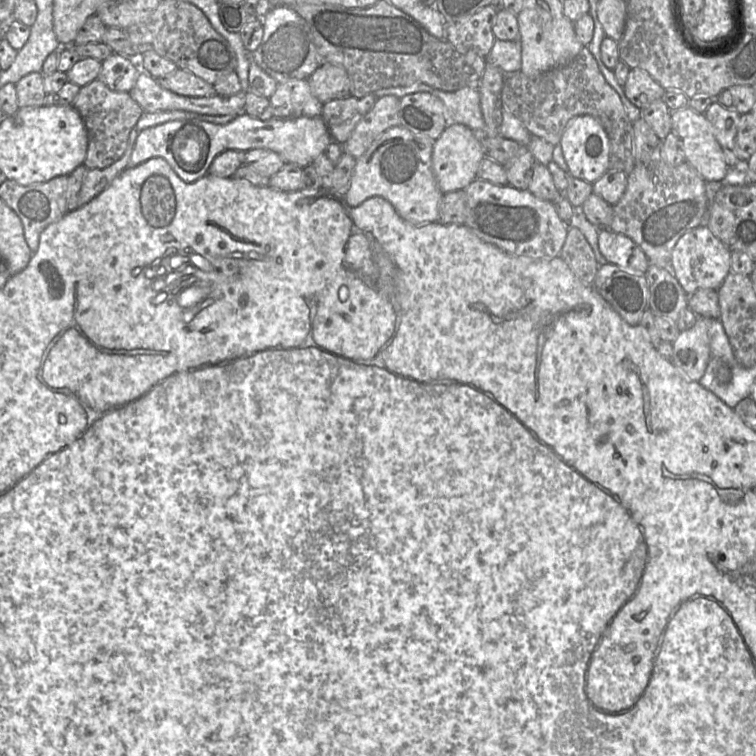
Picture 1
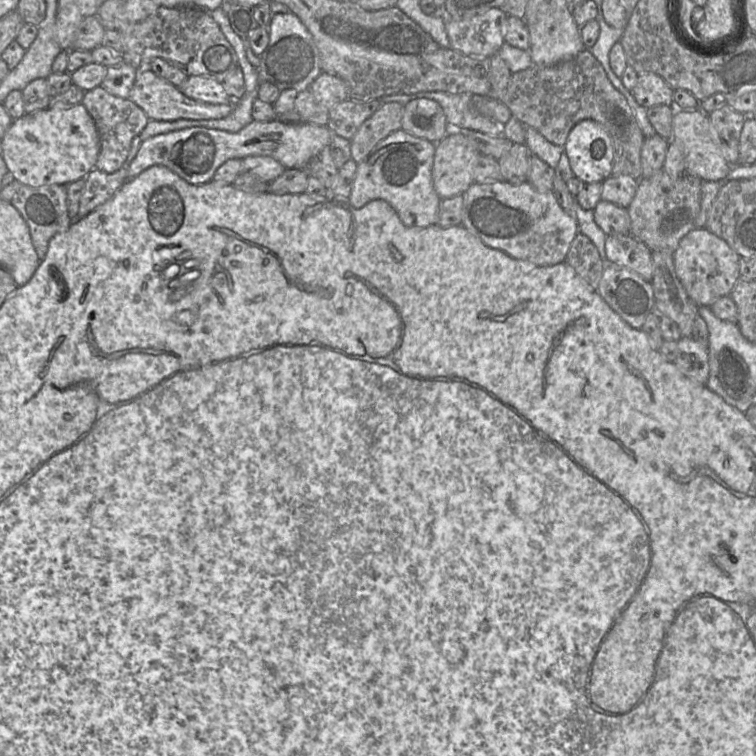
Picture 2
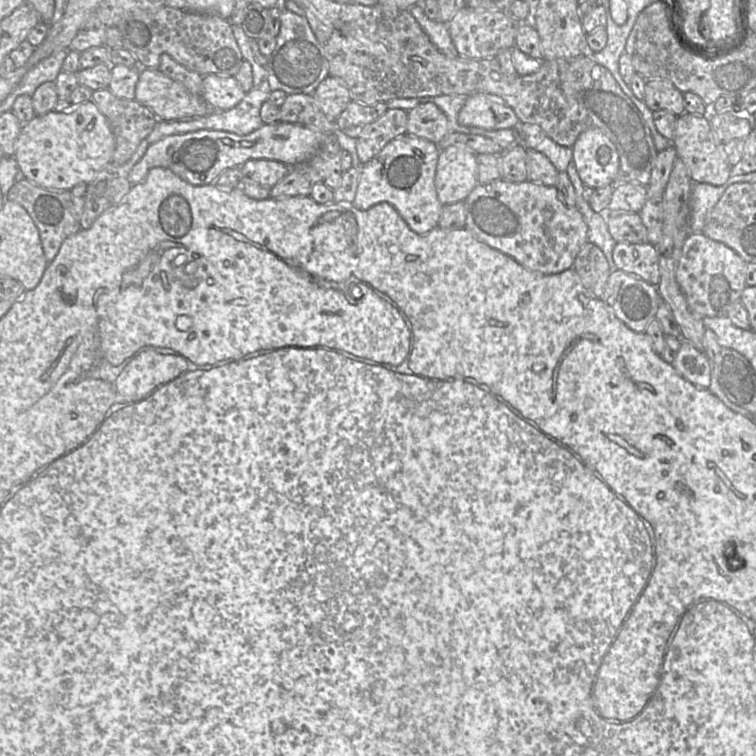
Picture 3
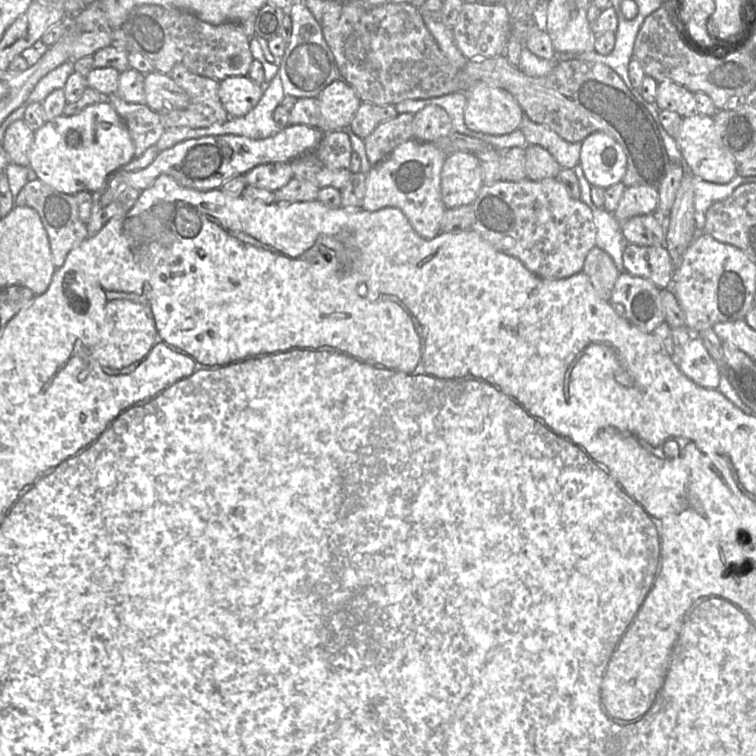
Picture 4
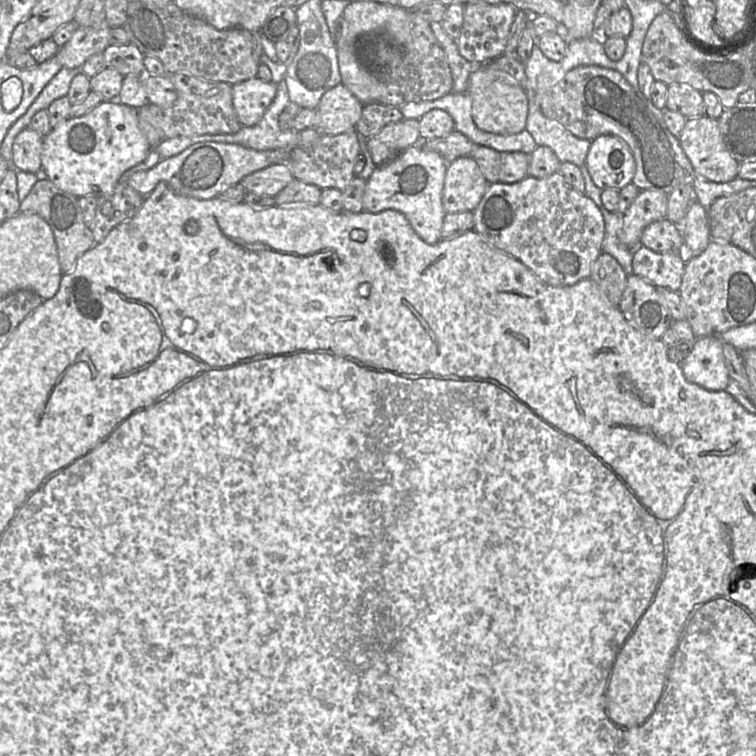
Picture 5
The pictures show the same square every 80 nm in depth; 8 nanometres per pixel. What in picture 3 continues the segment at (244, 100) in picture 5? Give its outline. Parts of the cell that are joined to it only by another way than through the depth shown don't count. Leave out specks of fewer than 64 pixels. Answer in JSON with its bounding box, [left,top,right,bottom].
[201,75,246,110]

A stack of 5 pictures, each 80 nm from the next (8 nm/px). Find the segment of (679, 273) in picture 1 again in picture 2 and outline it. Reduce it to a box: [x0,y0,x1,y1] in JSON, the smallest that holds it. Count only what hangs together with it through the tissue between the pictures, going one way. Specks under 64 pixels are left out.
[673,228,740,307]

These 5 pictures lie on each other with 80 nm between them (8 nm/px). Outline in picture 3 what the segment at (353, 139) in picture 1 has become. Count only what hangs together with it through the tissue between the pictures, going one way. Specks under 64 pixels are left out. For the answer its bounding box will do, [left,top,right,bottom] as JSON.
[356,108,408,164]

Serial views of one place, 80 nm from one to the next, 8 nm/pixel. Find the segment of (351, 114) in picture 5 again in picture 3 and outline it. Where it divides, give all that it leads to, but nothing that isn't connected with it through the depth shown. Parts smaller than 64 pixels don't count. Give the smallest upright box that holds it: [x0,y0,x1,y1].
[313,76,352,122]

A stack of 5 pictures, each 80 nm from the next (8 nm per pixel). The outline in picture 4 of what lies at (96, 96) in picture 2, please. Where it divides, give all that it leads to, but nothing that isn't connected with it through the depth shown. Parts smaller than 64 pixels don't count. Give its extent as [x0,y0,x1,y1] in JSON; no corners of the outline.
[104,94,165,157]

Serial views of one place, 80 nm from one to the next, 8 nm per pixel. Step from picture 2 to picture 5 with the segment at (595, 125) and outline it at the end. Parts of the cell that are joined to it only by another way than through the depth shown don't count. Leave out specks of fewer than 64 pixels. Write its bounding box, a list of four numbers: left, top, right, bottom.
[585,135,635,190]

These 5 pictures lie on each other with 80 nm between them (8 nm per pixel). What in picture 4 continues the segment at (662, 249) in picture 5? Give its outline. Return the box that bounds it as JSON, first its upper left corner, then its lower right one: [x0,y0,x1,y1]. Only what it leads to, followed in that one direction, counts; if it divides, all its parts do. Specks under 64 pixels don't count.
[621,214,665,246]

